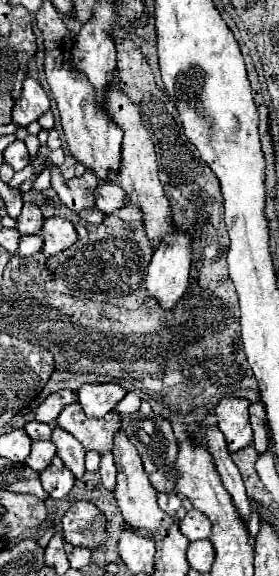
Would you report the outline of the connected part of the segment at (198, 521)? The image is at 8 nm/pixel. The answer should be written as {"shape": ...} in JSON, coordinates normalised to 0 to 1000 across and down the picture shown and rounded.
{"shape":[[[681,884],[667,891],[667,898],[645,905],[645,922],[681,936],[681,939],[710,939],[710,936],[746,936],[753,929],[753,901],[717,891],[710,884]]]}

